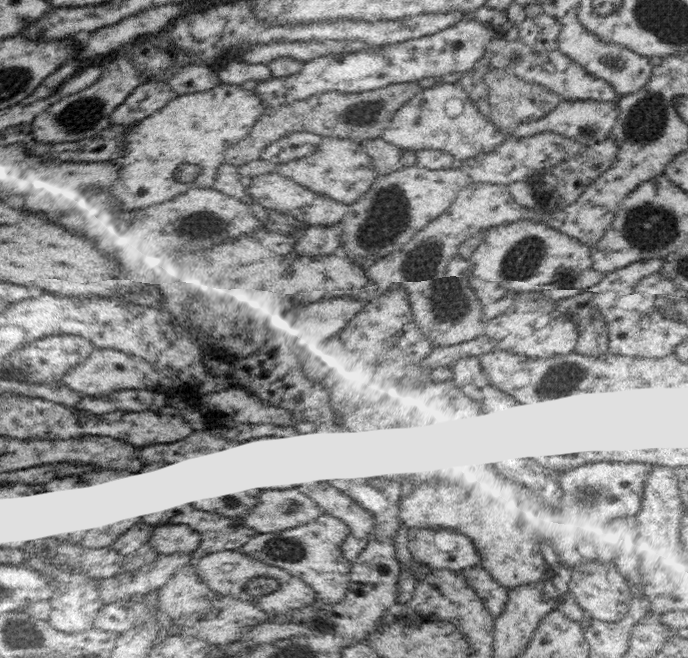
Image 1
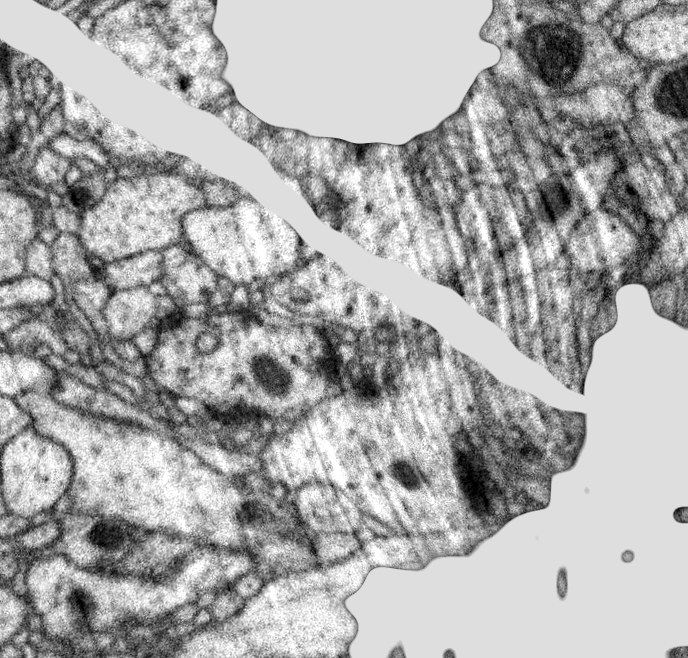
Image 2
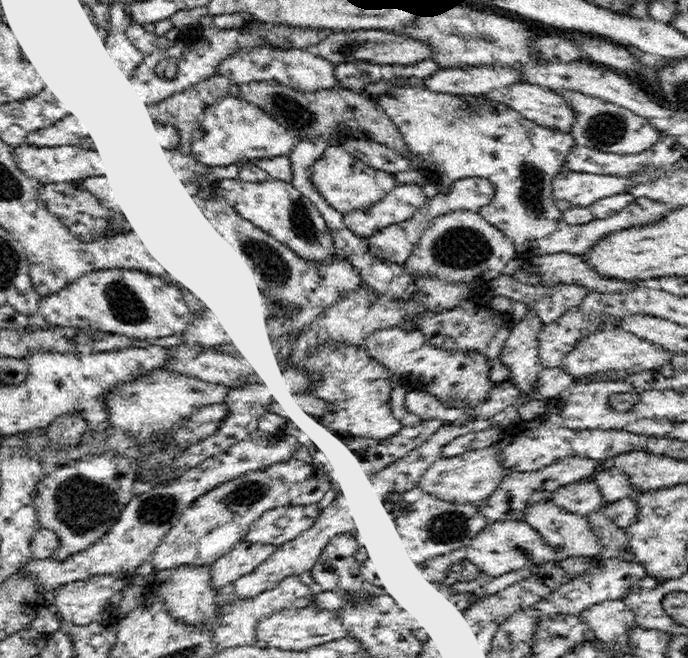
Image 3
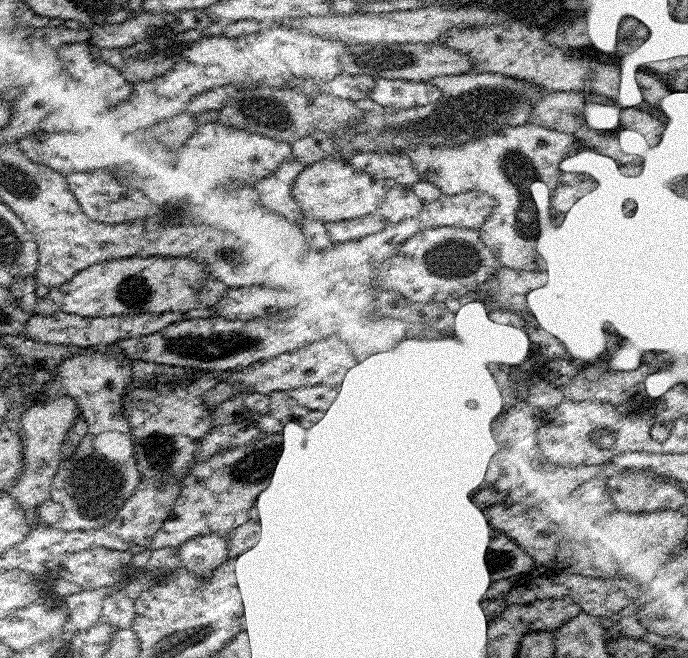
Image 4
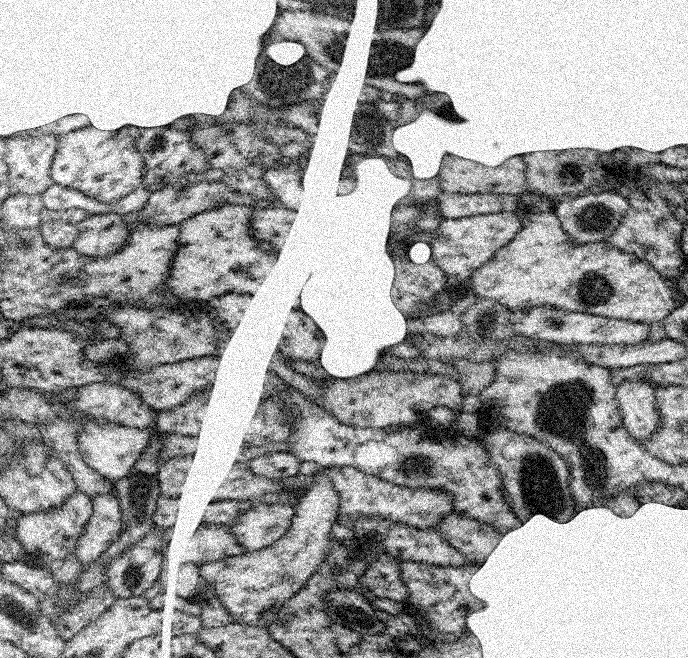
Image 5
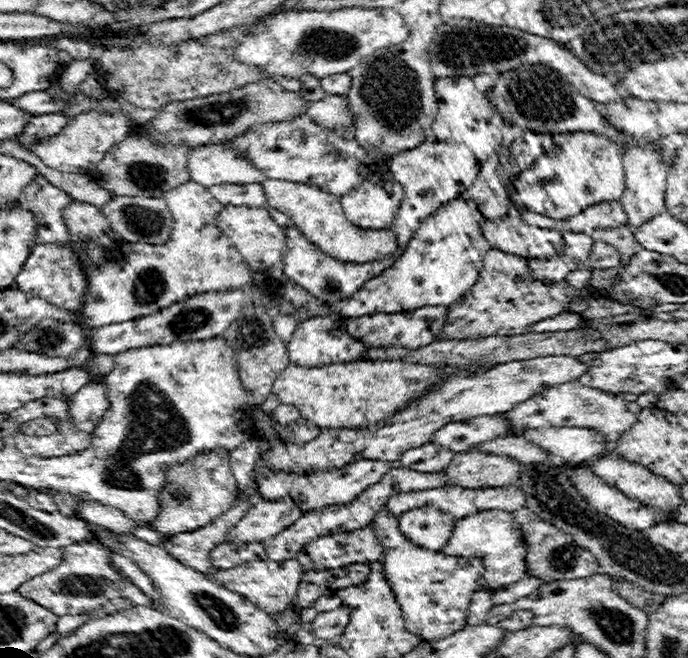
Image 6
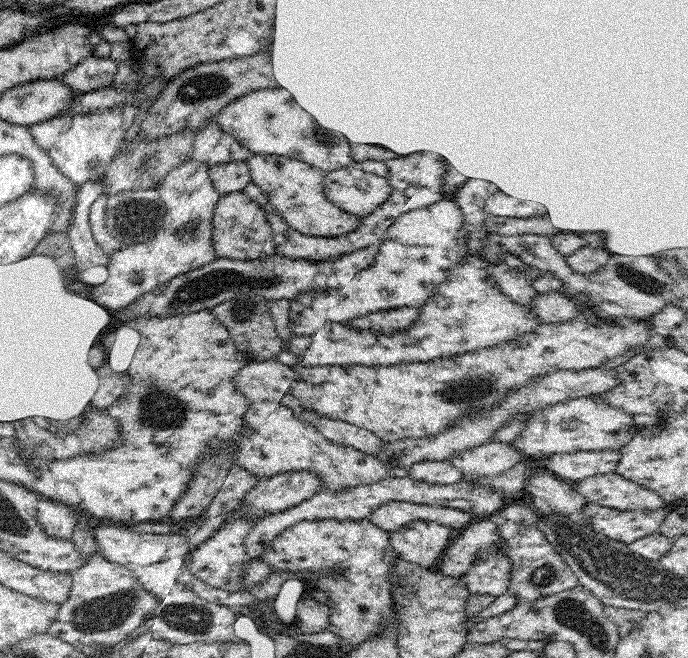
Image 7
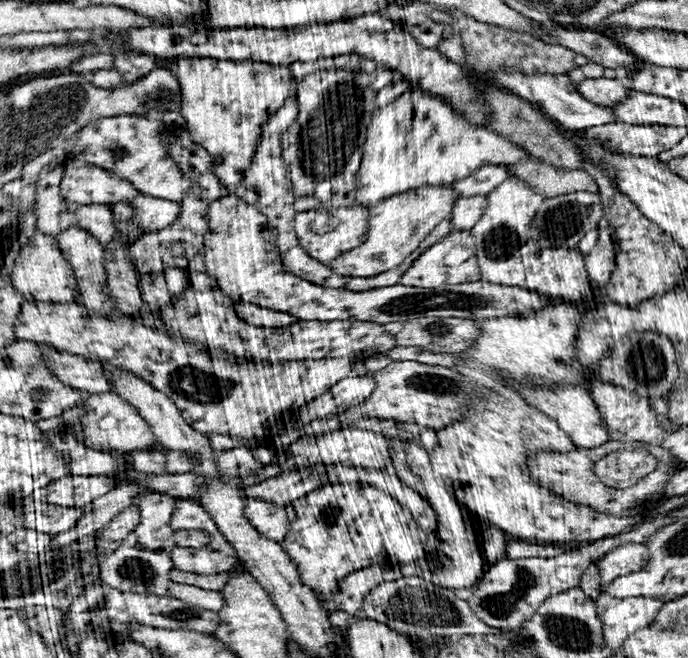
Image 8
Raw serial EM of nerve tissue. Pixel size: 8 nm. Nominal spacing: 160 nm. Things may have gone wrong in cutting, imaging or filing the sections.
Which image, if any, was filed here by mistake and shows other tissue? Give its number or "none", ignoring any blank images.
2

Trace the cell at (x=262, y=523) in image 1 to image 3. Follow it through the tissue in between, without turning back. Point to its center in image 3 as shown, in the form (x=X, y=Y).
(x=469, y=477)

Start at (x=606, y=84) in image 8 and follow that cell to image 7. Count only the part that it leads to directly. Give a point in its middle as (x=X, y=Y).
(x=91, y=75)

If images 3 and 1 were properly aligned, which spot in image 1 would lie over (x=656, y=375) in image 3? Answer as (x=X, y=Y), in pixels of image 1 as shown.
(x=81, y=395)

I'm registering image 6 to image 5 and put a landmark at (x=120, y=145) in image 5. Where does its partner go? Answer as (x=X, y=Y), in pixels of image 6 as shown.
(x=554, y=155)

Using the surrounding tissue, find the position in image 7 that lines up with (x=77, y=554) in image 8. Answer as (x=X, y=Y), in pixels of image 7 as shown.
(x=598, y=559)

